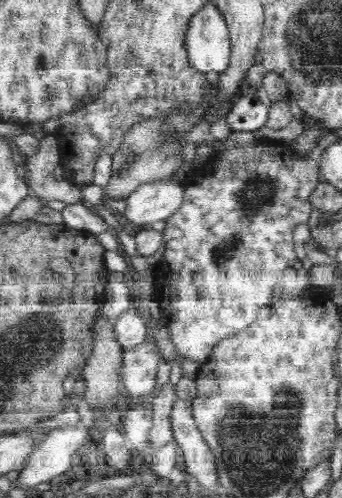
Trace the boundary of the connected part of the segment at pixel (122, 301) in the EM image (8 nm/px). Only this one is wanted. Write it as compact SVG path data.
M110 272L107 274L107 284L104 286L105 298L102 300L100 311L112 327L120 318L122 312L132 307L130 291L124 281L125 272Z

